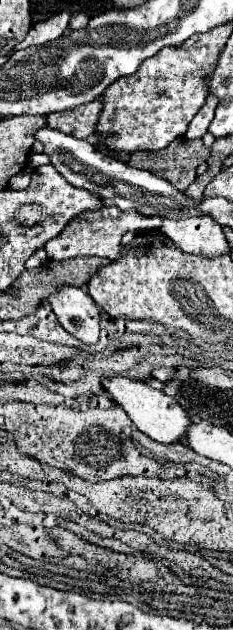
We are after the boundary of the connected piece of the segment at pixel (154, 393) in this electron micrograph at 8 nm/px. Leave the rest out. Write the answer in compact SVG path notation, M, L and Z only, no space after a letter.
M106 377L102 379L102 387L112 395L112 399L128 413L132 423L150 439L158 443L176 443L186 437L186 429L190 425L190 417L182 407L170 399L166 393L146 385L144 381L132 381L128 377Z

